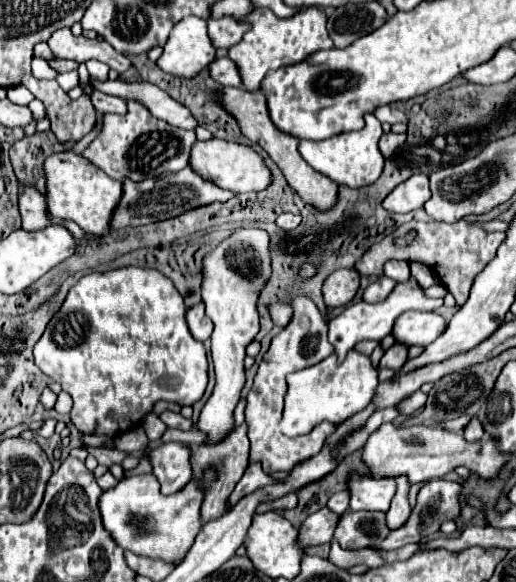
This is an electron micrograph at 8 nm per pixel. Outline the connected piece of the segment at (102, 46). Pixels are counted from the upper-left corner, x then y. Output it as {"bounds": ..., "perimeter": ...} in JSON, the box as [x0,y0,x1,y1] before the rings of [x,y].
{"bounds":[48,27,132,73],"perimeter":[[[70,27],[58,29],[50,39],[48,45],[54,53],[54,57],[58,59],[74,59],[78,63],[84,63],[88,59],[98,59],[102,63],[106,63],[110,69],[122,73],[126,71],[132,63],[126,55],[116,53],[106,41],[98,41],[98,39],[86,39],[86,37],[76,37]]]}

